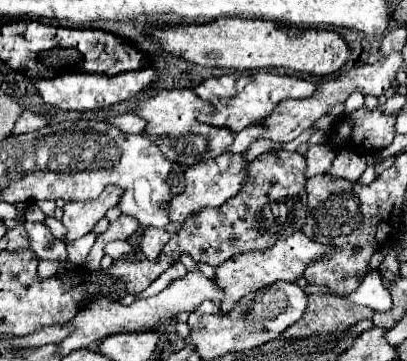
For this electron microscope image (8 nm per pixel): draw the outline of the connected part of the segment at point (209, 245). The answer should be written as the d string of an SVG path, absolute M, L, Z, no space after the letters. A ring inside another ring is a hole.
M268 151L258 155L248 165L248 179L244 181L238 195L228 199L222 207L206 207L192 213L184 221L180 231L168 241L162 253L172 257L180 253L190 253L198 263L220 265L232 255L238 255L240 251L256 251L256 249L264 251L264 247L276 243L276 239L286 231L284 225L278 225L276 221L292 221L292 233L300 231L306 219L304 171L306 171L306 159L300 153ZM286 199L288 199L286 215L272 213L272 207Z

